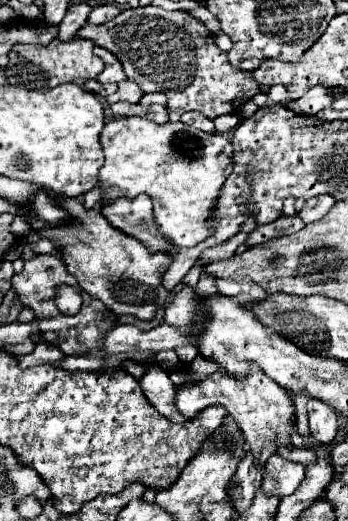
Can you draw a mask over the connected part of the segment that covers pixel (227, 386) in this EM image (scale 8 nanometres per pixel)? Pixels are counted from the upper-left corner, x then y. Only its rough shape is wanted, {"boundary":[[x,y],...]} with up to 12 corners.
{"boundary":[[254,364],[176,388],[186,418],[224,406],[258,462],[290,444],[292,400]]}

